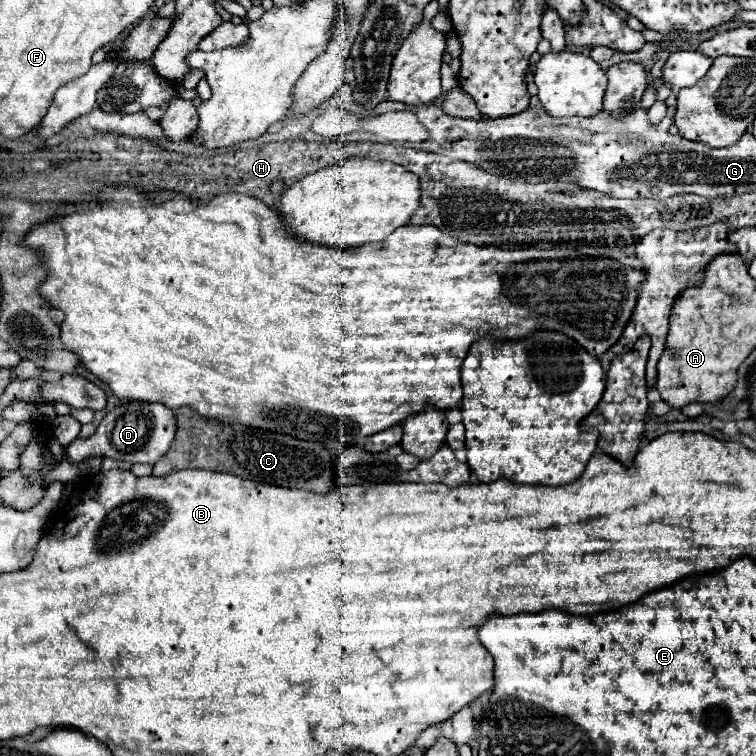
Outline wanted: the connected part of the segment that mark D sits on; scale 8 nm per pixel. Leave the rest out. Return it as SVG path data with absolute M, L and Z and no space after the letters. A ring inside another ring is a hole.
M126 402L114 410L110 410L100 422L98 430L90 438L76 438L70 446L66 446L66 458L72 464L80 464L90 458L116 458L130 464L150 464L154 466L170 448L176 434L176 416L164 404L150 402Z

